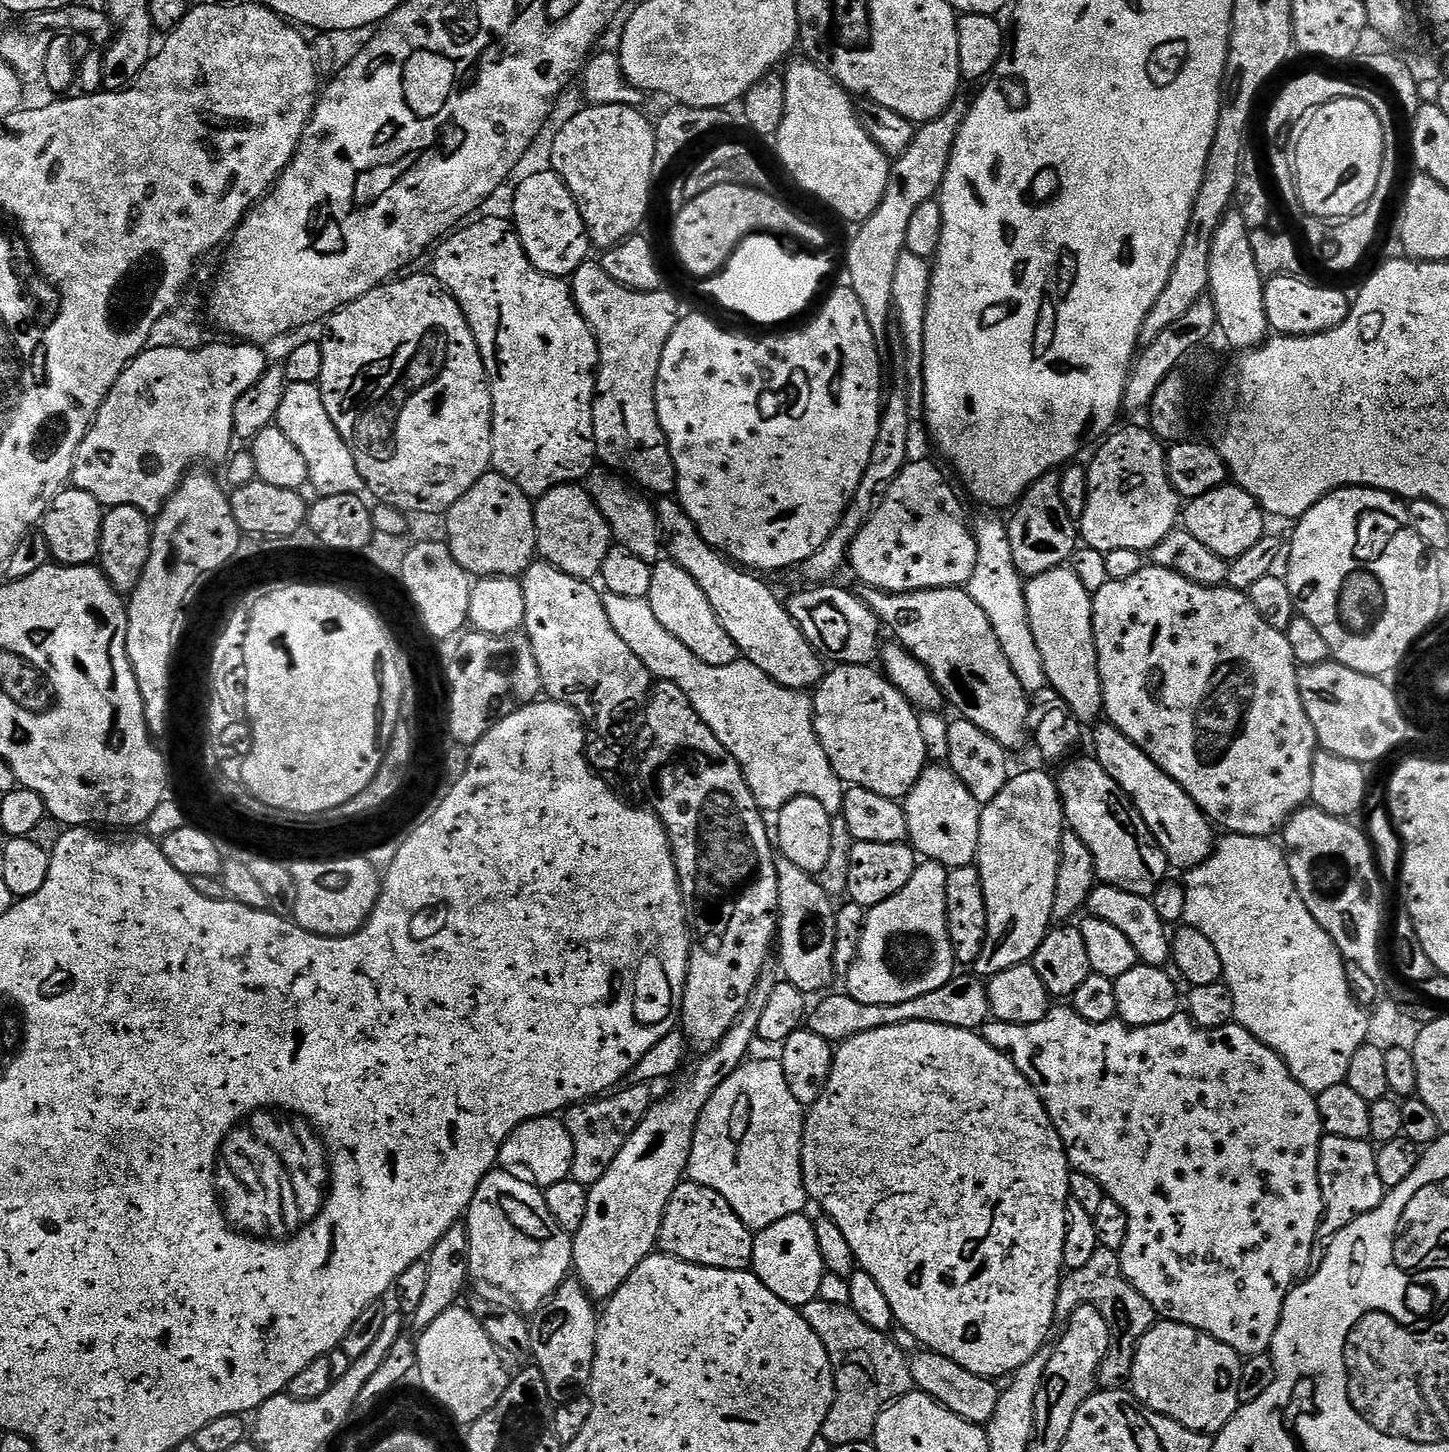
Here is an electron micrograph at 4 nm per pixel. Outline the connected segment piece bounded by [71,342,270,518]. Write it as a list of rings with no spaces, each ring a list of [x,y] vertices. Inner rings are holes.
[[[204,342],[194,349],[152,349],[147,347],[139,356],[134,357],[127,368],[124,369],[123,374],[114,382],[110,394],[102,402],[98,414],[88,428],[88,433],[78,446],[74,466],[72,467],[71,483],[75,487],[86,490],[86,494],[94,494],[94,498],[98,498],[98,502],[105,509],[117,508],[118,506],[134,506],[138,510],[142,510],[145,516],[155,518],[160,515],[160,512],[164,509],[164,503],[172,497],[174,490],[184,481],[184,477],[188,475],[190,469],[199,465],[196,464],[199,460],[227,461],[230,449],[233,447],[231,444],[234,444],[234,406],[238,406],[238,398],[242,398],[242,394],[246,394],[246,390],[250,390],[250,386],[258,383],[262,378],[262,374],[268,371],[270,367],[268,356],[261,345],[247,342],[228,343],[232,344],[209,344],[209,342]]]

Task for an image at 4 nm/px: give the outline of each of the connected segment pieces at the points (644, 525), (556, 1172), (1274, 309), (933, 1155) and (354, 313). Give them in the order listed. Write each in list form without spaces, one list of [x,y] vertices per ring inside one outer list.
[[[596,466],[586,479],[586,487],[592,501],[602,510],[611,526],[613,541],[619,547],[630,550],[647,564],[655,564],[662,556],[662,537],[655,507],[636,491],[621,475],[603,466]]]
[[[543,1116],[528,1120],[508,1135],[500,1151],[498,1164],[506,1174],[514,1174],[514,1178],[522,1178],[522,1182],[530,1182],[543,1190],[554,1186],[554,1182],[569,1179],[573,1162],[574,1142],[563,1119]]]
[[[1304,279],[1274,280],[1272,285],[1264,285],[1266,298],[1266,318],[1273,333],[1282,336],[1313,336],[1334,330],[1346,322],[1348,311],[1352,309],[1349,293],[1342,289],[1321,288],[1317,281]]]
[[[902,1022],[898,1026],[882,1026],[878,1030],[866,1030],[866,1034],[858,1034],[854,1038],[845,1040],[843,1044],[835,1049],[830,1078],[826,1082],[818,1102],[810,1105],[804,1117],[802,1174],[804,1175],[804,1185],[808,1191],[809,1201],[816,1203],[817,1200],[820,1203],[819,1211],[823,1215],[829,1216],[838,1226],[838,1230],[842,1230],[846,1242],[850,1242],[850,1250],[854,1250],[854,1258],[859,1271],[870,1274],[870,1278],[874,1278],[874,1282],[878,1282],[882,1294],[886,1294],[886,1302],[890,1302],[893,1321],[897,1325],[901,1324],[927,1351],[942,1354],[946,1358],[958,1362],[958,1366],[970,1370],[970,1374],[978,1374],[979,1376],[989,1378],[997,1378],[996,1376],[1011,1377],[1026,1362],[1030,1362],[1030,1358],[1041,1355],[1043,1348],[1040,1347],[1047,1342],[1048,1335],[1052,1332],[1052,1323],[1057,1323],[1056,1299],[1058,1298],[1062,1273],[1065,1271],[1064,1243],[1066,1242],[1066,1230],[1068,1229],[1069,1171],[1068,1155],[1064,1149],[1062,1138],[1058,1134],[1046,1106],[1040,1101],[1038,1094],[1030,1086],[1030,1082],[1026,1082],[1026,1078],[1016,1069],[1010,1057],[998,1050],[994,1050],[994,1046],[990,1046],[990,1042],[986,1042],[979,1031],[970,1028],[938,1026],[934,1022]]]
[[[432,274],[427,276],[408,276],[405,280],[393,278],[379,284],[374,290],[362,294],[345,308],[339,308],[333,316],[329,316],[324,340],[319,343],[322,350],[322,374],[318,387],[322,394],[322,402],[326,402],[326,414],[338,426],[338,432],[354,454],[355,465],[362,475],[365,489],[372,494],[375,501],[392,505],[405,514],[440,514],[445,515],[454,502],[474,486],[478,478],[491,469],[492,465],[492,396],[487,370],[480,357],[475,336],[464,317],[455,298],[443,287]]]

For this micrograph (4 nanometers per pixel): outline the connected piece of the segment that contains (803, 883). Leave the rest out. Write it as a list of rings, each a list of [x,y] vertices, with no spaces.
[[[777,855],[778,902],[780,903],[780,923],[778,925],[779,971],[787,983],[805,994],[823,993],[832,980],[837,979],[834,970],[834,926],[836,908],[833,897],[828,896],[817,877],[800,869],[784,855]]]

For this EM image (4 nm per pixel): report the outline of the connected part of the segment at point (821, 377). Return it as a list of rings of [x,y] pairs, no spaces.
[[[849,286],[836,288],[829,296],[827,293],[820,308],[820,320],[816,320],[816,324],[812,324],[808,332],[800,332],[800,336],[788,336],[788,340],[760,340],[760,344],[756,344],[756,340],[740,340],[740,336],[724,336],[724,332],[716,332],[716,328],[708,324],[708,320],[702,319],[700,310],[694,311],[693,316],[681,315],[674,326],[674,334],[670,334],[662,350],[662,362],[658,366],[656,409],[676,471],[675,495],[684,507],[684,513],[692,519],[694,526],[700,531],[700,536],[710,547],[737,565],[760,574],[776,572],[779,568],[795,569],[827,542],[832,531],[838,526],[842,514],[847,510],[848,503],[854,498],[858,482],[862,482],[866,474],[866,466],[870,462],[870,454],[878,438],[882,411],[882,355],[876,348],[874,334],[871,333],[858,295]]]

